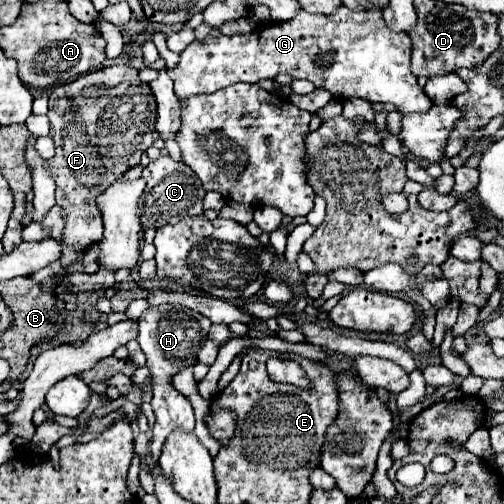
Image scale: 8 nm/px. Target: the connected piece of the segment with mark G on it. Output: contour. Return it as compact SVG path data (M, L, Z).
M338 6L338 10L330 16L308 14L304 10L298 10L296 16L286 22L270 22L248 34L206 36L206 40L194 40L192 44L188 44L186 50L180 52L178 66L168 72L168 76L174 80L174 92L178 100L188 98L192 94L202 94L202 92L210 94L236 82L256 84L264 78L272 80L278 74L288 74L292 78L306 78L316 88L328 90L336 100L364 98L368 102L392 102L402 114L426 112L432 106L432 100L420 90L416 76L410 72L408 34L390 32L378 8L350 10L346 6Z

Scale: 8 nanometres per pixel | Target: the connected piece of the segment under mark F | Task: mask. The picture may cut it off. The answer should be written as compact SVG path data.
M114 64L90 72L66 86L54 88L50 92L48 118L50 118L50 136L56 144L56 156L46 164L56 182L56 204L62 208L64 216L64 230L60 242L74 252L84 252L88 246L102 240L104 226L94 202L96 194L102 188L106 188L120 172L136 166L146 148L154 144L152 130L156 122L156 100L150 86L138 80L136 68L126 64Z

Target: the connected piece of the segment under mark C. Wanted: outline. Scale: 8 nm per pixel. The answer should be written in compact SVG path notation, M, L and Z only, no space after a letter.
M160 156L158 160L152 160L144 168L142 176L146 180L144 202L140 206L142 228L146 228L146 226L158 226L160 228L166 224L176 224L184 216L198 216L204 212L202 198L206 192L198 180L198 176L194 176L194 172L184 162L178 162L170 156Z

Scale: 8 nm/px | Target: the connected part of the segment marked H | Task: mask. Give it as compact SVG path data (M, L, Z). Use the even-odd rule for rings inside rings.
M162 304L158 308L148 308L138 318L138 322L140 322L138 344L140 344L142 352L146 354L146 366L152 374L152 394L154 396L152 396L150 404L156 414L156 424L152 428L152 440L150 440L150 458L158 460L166 436L176 426L180 426L184 430L194 428L194 410L190 406L190 400L188 400L188 396L184 396L182 392L178 392L172 386L172 376L178 374L180 370L196 364L196 356L208 340L208 328L212 322L206 316L202 316L190 308L170 306L170 304ZM174 316L188 316L188 318L174 318Z

